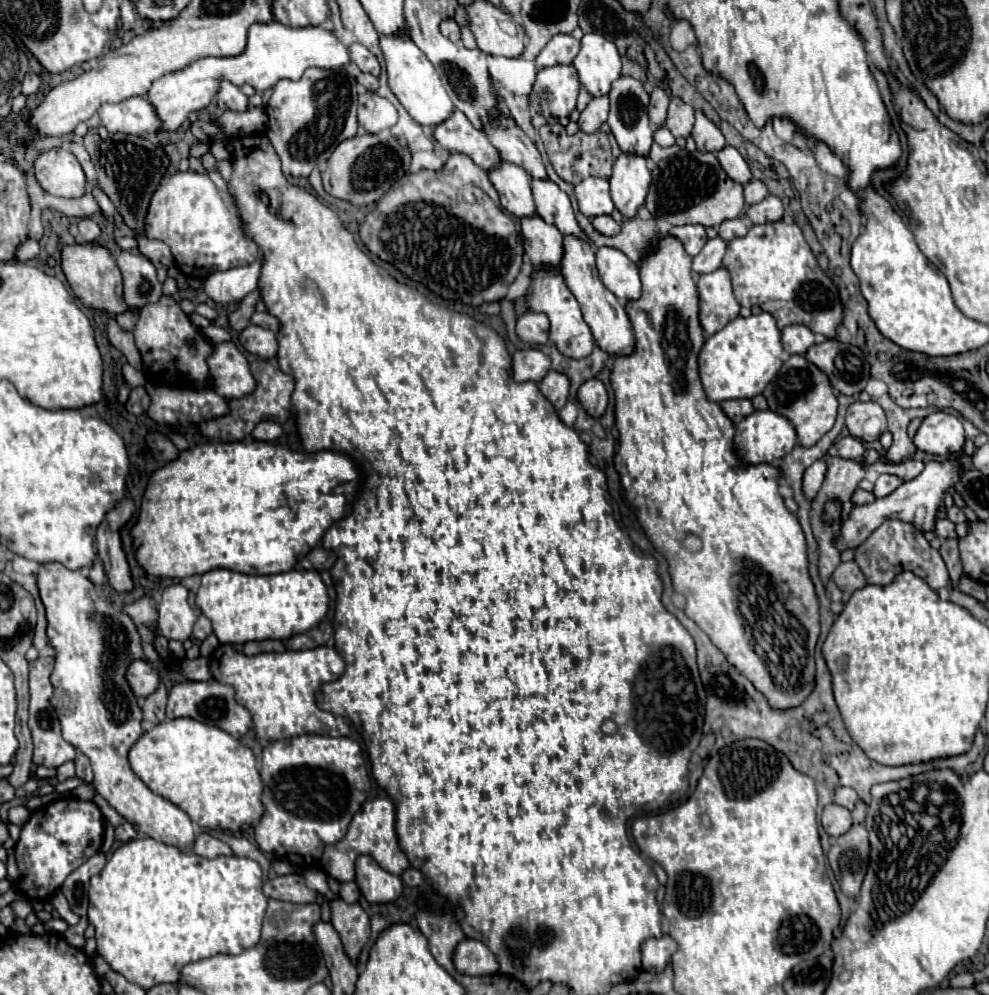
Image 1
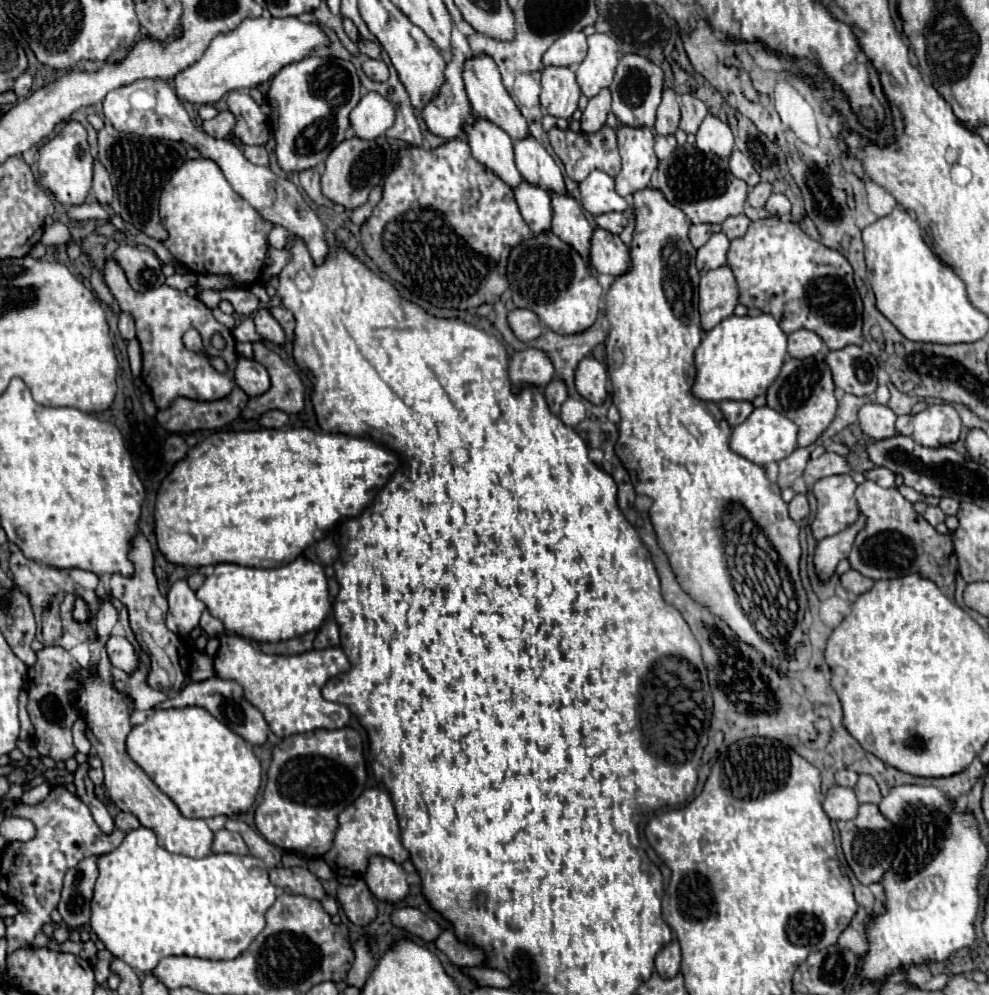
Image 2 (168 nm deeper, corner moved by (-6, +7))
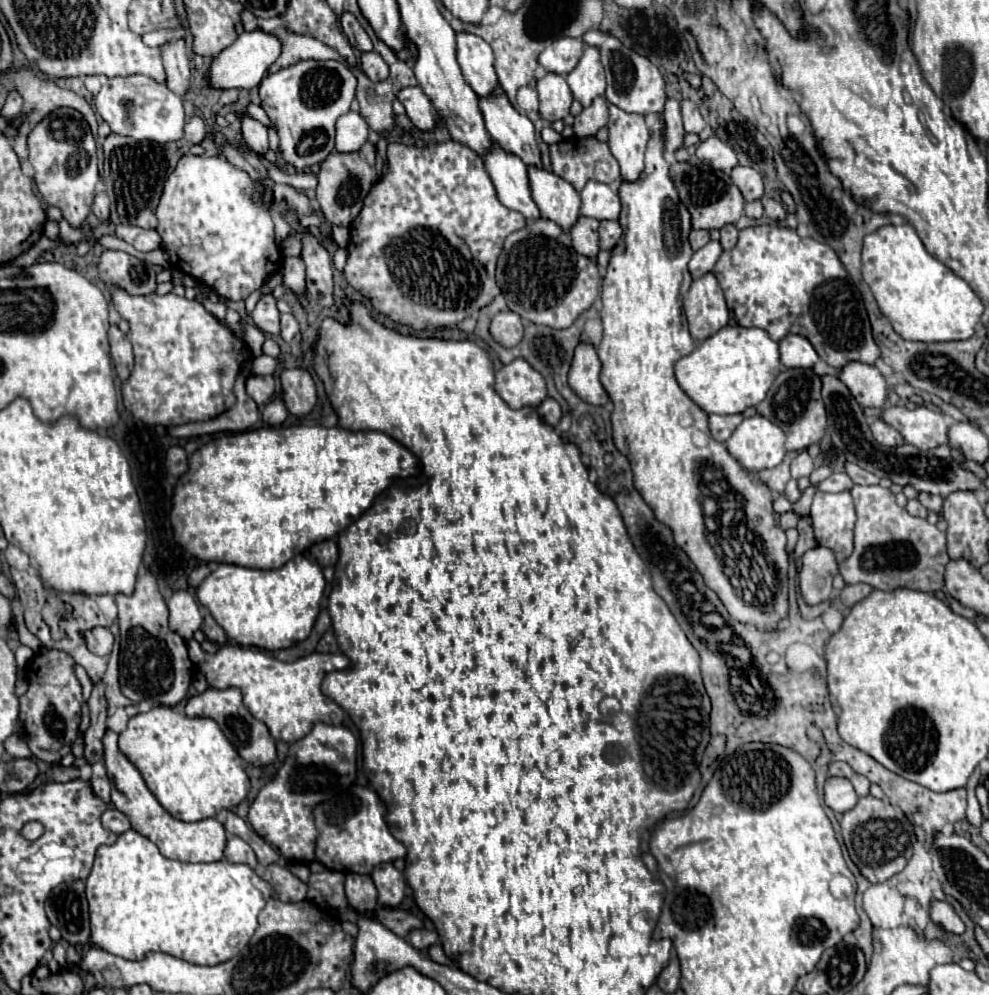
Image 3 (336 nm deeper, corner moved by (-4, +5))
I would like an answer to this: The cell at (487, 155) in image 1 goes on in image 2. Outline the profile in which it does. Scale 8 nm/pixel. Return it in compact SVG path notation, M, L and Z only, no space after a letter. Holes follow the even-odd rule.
M453 26L451 44L453 44L451 54L445 54L445 62L449 62L447 68L445 68L445 78L447 78L447 82L445 82L443 88L439 90L439 96L423 108L423 120L425 120L427 128L429 128L435 136L441 136L441 138L445 138L445 140L453 140L453 138L465 136L465 128L475 122L475 114L473 114L471 102L467 100L467 92L465 92L465 86L463 86L463 78L461 78L463 62L465 62L465 58L471 54L471 48L469 48L469 44L467 44L467 36L465 36L457 26Z

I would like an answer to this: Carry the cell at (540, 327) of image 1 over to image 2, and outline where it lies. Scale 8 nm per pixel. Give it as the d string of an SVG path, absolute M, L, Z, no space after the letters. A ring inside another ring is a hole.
M515 308L513 312L509 312L509 326L521 342L531 342L531 340L539 338L543 332L543 324L541 324L539 316L535 316L535 312L523 310L523 308Z

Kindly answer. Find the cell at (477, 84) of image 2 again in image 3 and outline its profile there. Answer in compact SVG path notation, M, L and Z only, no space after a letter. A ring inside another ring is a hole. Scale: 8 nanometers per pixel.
M455 32L455 42L457 42L457 62L461 66L465 82L479 96L489 96L497 86L491 46L483 38L465 32Z

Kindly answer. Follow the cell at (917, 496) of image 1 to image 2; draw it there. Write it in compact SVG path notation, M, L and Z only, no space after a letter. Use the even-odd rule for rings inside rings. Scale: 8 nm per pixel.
M859 514L859 518L849 528L819 540L817 552L815 552L815 568L819 570L821 578L829 578L835 572L837 562L849 556L849 552L853 548L853 542L855 542L855 536L865 526L867 526L867 518L863 514Z

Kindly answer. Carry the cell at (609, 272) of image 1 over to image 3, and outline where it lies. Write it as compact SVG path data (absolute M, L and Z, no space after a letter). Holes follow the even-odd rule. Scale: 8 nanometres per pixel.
M579 216L577 222L569 230L571 240L573 240L573 248L579 254L589 256L591 260L595 260L595 256L599 252L599 234L597 234L597 228L599 228L599 220Z

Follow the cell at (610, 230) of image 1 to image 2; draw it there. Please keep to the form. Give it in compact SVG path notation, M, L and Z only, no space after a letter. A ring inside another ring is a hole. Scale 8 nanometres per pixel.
M607 212L607 214L599 214L597 218L597 226L611 232L611 234L621 234L623 228L627 226L627 214L625 212Z

